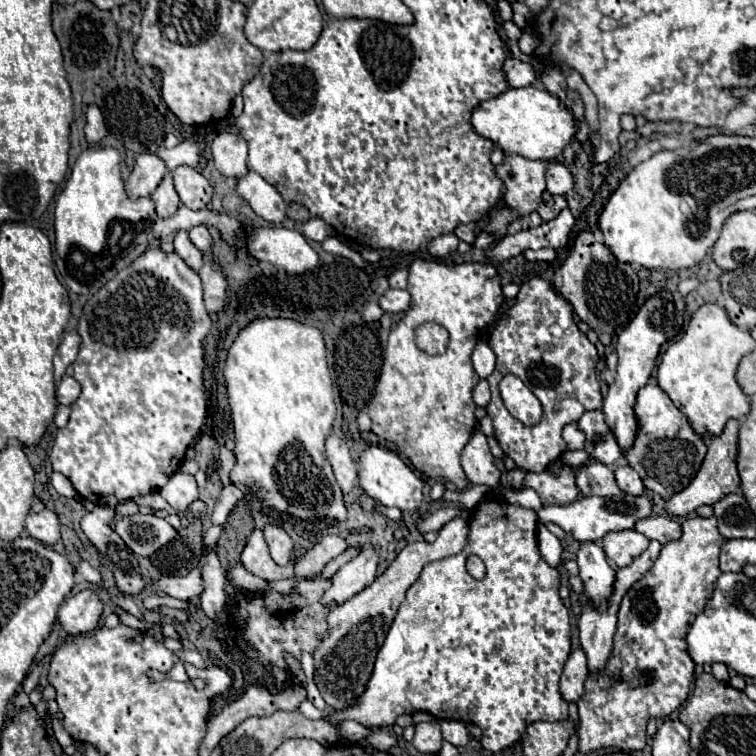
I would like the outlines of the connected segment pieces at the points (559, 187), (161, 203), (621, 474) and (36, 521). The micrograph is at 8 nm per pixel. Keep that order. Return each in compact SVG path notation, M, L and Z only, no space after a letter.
M549 164L545 170L545 182L547 182L547 192L553 196L567 194L573 188L573 176L563 164Z
M167 172L161 180L161 184L157 186L157 190L151 194L151 200L157 206L159 216L171 216L175 212L175 208L181 204L179 196L173 188L173 180L171 180L171 172Z
M621 464L621 466L615 468L615 480L617 480L617 486L619 486L623 492L627 492L627 494L639 496L639 494L643 494L643 490L645 490L639 474L637 474L631 466L627 466L627 464Z
M45 508L37 514L29 514L25 520L25 528L31 538L53 546L59 540L59 518L53 510Z

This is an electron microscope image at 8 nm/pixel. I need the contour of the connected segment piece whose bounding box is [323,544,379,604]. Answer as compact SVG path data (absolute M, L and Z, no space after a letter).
M373 544L365 548L357 558L347 562L343 568L337 570L337 574L331 578L333 586L325 592L323 604L343 604L351 596L359 594L363 588L367 588L375 580L375 570L379 566L379 546Z

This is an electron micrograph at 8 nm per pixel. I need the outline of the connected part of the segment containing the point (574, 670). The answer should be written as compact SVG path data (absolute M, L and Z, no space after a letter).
M573 648L565 666L563 666L563 676L561 676L561 694L569 702L577 702L577 698L583 694L583 682L589 674L587 668L587 656L581 648Z

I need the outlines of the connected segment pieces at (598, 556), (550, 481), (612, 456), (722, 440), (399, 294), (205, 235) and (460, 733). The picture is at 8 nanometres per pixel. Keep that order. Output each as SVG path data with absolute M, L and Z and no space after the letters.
M581 542L577 552L577 564L579 578L585 584L581 600L591 602L597 608L607 608L607 598L613 590L615 570L609 566L599 542Z
M561 464L559 474L551 474L549 470L543 472L527 472L523 478L521 488L533 488L543 506L563 506L569 502L575 502L579 496L579 490L575 486L575 472L569 464Z
M587 410L577 422L579 430L585 434L585 452L589 460L601 462L605 466L613 466L621 458L621 448L617 444L615 434L605 422L605 414L601 410Z
M729 420L723 434L721 436L715 436L709 440L707 444L707 456L697 472L697 476L691 480L691 484L687 488L683 488L681 492L673 494L667 502L665 502L665 514L675 518L687 518L689 514L693 514L699 506L703 504L709 504L713 506L715 502L719 502L721 498L725 498L727 494L735 494L739 492L739 474L737 474L737 464L735 464L735 454L737 454L737 432L739 432L739 422L737 420Z
M389 290L379 298L379 306L389 314L403 314L409 308L411 296L407 290Z
M203 226L193 228L193 230L189 232L189 238L191 238L191 242L193 242L199 250L207 250L207 248L211 246L211 234L209 234L209 230L203 228Z
M443 720L441 722L441 730L443 730L443 738L447 742L451 742L453 746L459 746L459 742L469 742L469 732L467 732L463 722Z

